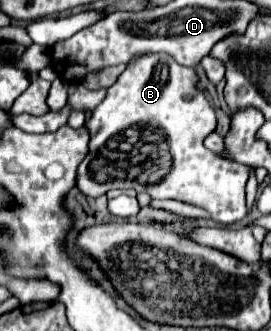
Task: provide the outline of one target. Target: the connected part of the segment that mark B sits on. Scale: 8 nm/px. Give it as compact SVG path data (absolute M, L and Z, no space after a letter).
M149 54L131 60L125 72L107 90L105 100L85 122L91 132L91 142L89 154L77 170L79 190L91 198L97 198L111 188L133 188L137 192L149 192L157 200L181 200L207 210L211 220L221 226L229 226L245 218L245 184L249 178L249 166L231 160L215 160L215 154L203 146L203 138L215 130L217 120L205 94L199 92L195 84L195 70L177 64L169 54Z

